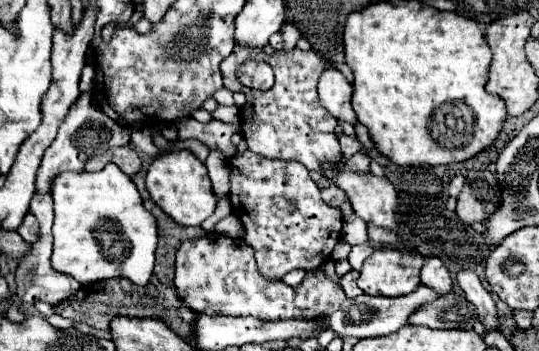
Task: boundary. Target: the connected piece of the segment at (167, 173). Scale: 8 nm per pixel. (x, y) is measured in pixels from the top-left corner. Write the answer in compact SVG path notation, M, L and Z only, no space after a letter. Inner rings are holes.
M190 151L164 153L154 159L146 173L146 189L152 201L178 225L194 227L210 217L216 209L216 197L212 193L212 183L206 171L206 165L198 161Z

